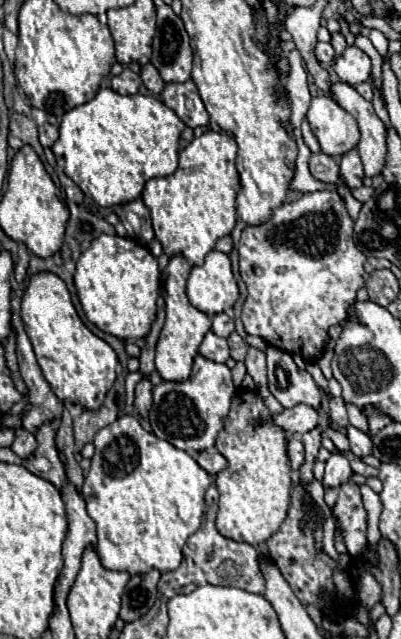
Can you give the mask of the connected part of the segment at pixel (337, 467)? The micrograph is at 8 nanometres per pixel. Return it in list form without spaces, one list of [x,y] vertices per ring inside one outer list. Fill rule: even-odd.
[[[335,452],[331,454],[331,458],[325,462],[325,478],[323,478],[323,486],[329,488],[329,486],[341,486],[343,482],[347,482],[349,478],[353,478],[357,484],[365,484],[365,476],[359,476],[351,470],[349,466],[349,460]]]

